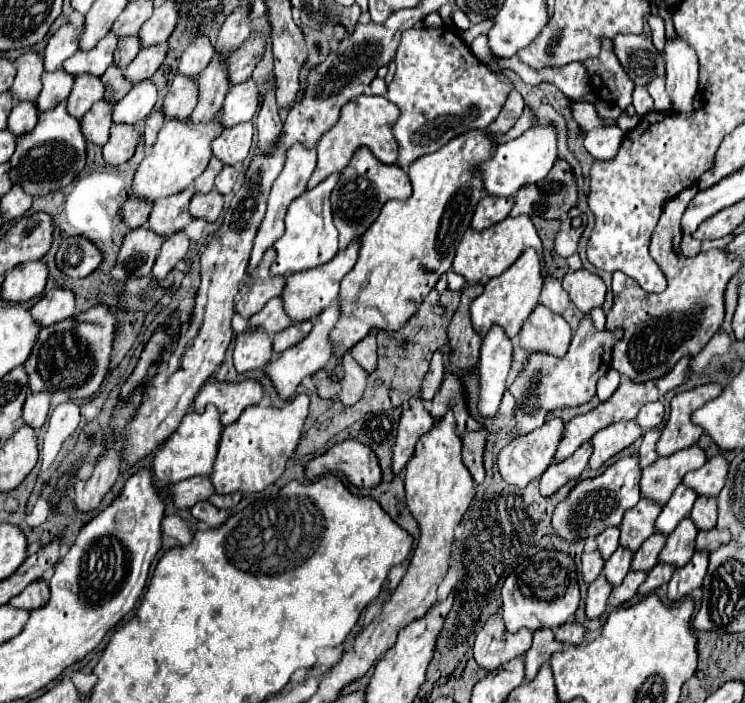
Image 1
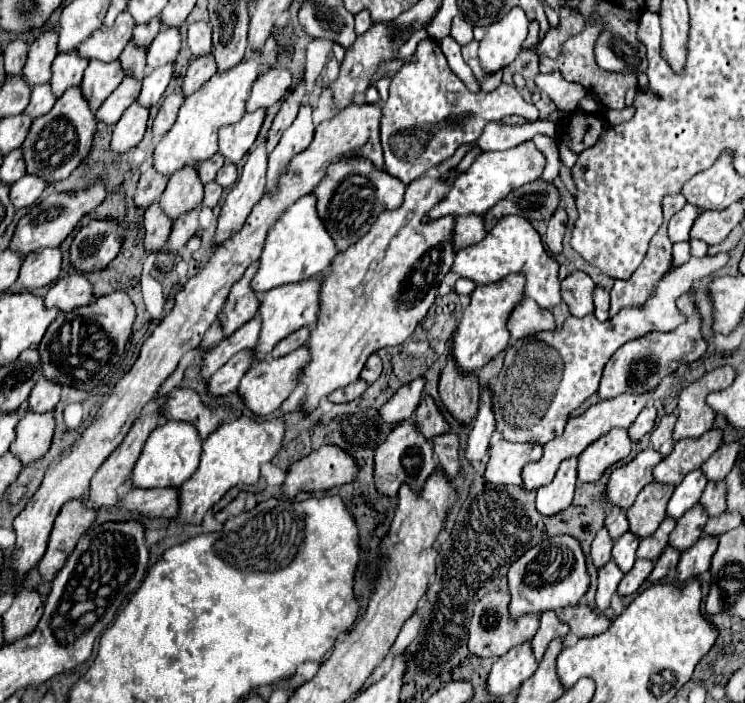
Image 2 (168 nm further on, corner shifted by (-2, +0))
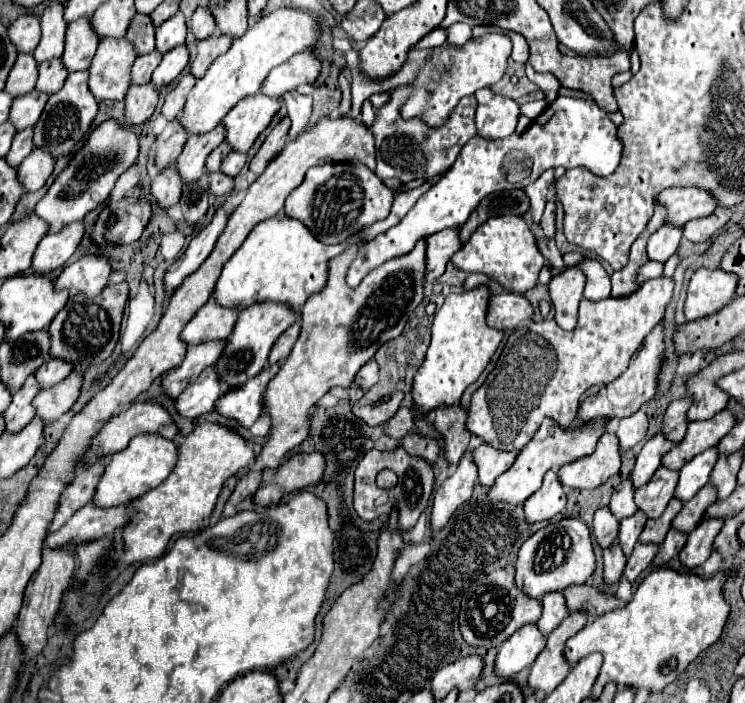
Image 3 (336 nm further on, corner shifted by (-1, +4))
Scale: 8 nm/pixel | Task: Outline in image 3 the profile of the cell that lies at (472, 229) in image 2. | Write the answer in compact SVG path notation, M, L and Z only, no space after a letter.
M448 228L442 230L434 236L428 238L428 248L426 248L426 282L436 282L444 270L448 260L452 258L454 252L460 250L460 240L458 240L458 230Z

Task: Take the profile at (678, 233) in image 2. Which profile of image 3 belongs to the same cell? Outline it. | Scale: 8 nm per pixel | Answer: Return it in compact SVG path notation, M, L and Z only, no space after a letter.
M666 224L660 230L656 230L650 236L648 246L646 246L648 260L652 260L652 262L666 262L676 252L680 238L682 238L682 230L680 228L670 228Z

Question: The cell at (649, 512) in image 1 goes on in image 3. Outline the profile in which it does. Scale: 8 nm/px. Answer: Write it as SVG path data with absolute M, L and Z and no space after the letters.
M658 468L648 484L636 490L636 504L642 512L646 512L648 518L658 518L668 502L674 496L674 488L678 482L678 472L670 468Z

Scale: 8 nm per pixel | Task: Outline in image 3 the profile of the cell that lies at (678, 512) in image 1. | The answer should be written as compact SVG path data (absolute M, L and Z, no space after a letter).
M710 448L696 458L692 458L682 470L680 470L680 480L676 486L676 498L682 502L688 502L708 480L710 472L718 460L718 448Z

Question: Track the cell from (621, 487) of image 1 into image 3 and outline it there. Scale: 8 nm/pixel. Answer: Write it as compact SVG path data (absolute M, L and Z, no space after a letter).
M662 432L656 434L656 436L652 436L644 444L642 452L636 458L636 466L634 466L632 474L630 474L630 480L632 480L634 488L640 488L640 486L648 484L648 480L654 476L654 472L662 464L662 456L666 452L670 452L674 446L676 446L676 442L670 442L668 438L664 438Z

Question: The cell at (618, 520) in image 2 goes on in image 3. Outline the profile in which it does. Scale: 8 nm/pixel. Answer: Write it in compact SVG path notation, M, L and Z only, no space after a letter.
M630 478L622 480L622 484L616 488L616 492L610 500L610 510L618 520L632 516L638 510L638 506L634 504L634 486L632 486Z

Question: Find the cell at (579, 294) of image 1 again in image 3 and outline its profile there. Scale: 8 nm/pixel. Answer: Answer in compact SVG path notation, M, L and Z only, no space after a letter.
M566 268L550 280L550 298L556 308L556 322L564 330L574 330L576 326L584 284L586 276L580 268Z

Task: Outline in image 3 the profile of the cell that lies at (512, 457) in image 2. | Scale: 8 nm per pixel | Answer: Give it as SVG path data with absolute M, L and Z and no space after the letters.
M480 444L472 448L472 460L478 466L478 484L482 486L494 484L494 480L502 472L506 472L506 468L510 468L514 456L516 452L498 452L490 448L490 444Z

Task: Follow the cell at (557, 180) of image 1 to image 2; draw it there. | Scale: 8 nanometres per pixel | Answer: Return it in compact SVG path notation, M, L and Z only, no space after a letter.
M539 178L535 182L525 184L523 188L517 188L499 204L495 204L495 208L491 208L491 212L485 214L487 230L495 228L495 224L509 214L517 214L527 220L549 220L557 206L559 190L555 188L555 184Z

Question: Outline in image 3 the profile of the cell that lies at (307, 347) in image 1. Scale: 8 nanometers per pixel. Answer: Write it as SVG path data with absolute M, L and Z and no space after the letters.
M280 364L270 366L270 370L262 370L254 380L248 380L242 388L234 388L222 394L214 406L214 410L230 420L236 420L242 428L250 428L254 420L262 414L262 396L268 380L276 374Z

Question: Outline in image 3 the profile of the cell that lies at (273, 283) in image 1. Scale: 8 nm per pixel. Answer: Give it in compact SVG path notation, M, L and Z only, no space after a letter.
M210 298L208 304L200 308L196 316L184 326L180 338L188 346L212 340L224 340L226 336L230 336L230 328L234 326L236 318L238 312L226 312L226 308L218 308L214 304L214 298Z

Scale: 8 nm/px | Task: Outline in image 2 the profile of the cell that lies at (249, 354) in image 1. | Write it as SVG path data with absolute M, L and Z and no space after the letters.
M243 350L239 354L235 354L219 372L215 372L209 380L209 390L213 396L225 396L237 390L241 378L245 376L245 372L251 368L255 360L255 352L253 350Z

